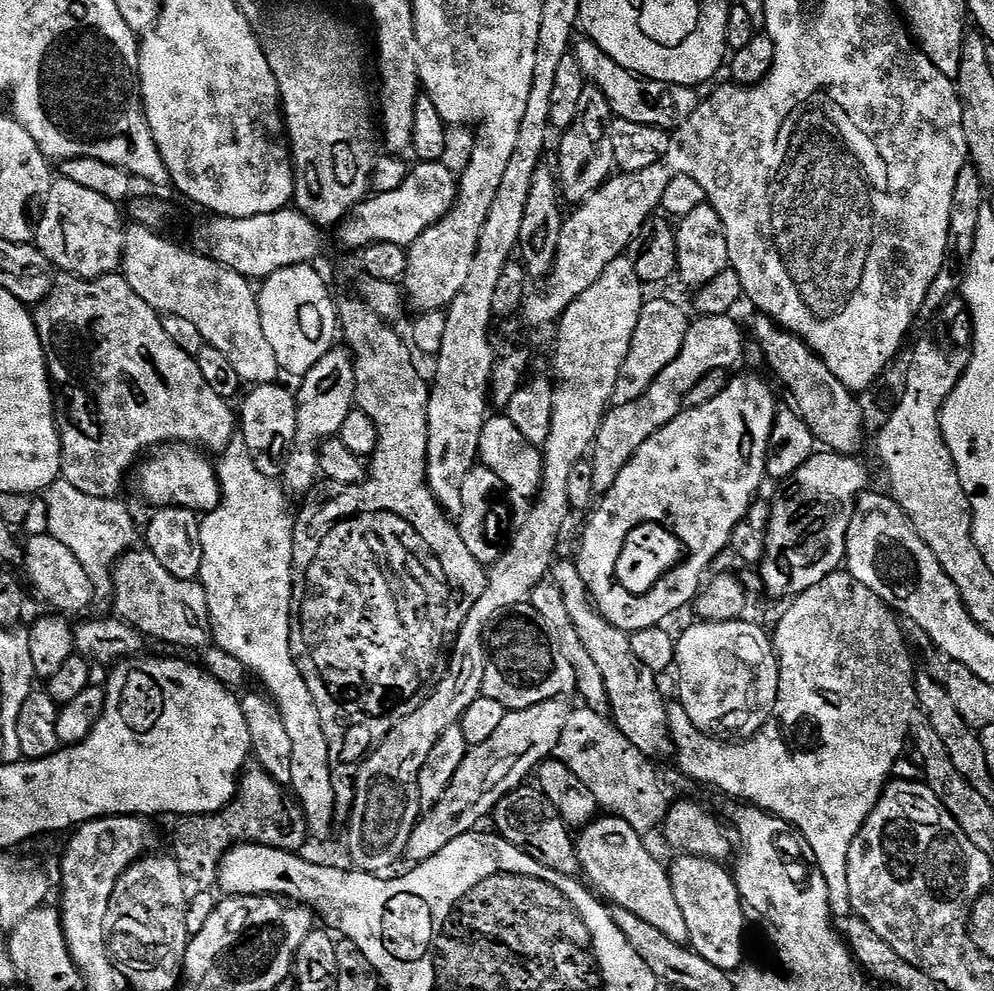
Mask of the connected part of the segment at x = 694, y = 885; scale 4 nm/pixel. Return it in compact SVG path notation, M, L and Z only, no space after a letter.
M701 856L675 857L672 868L667 869L668 881L672 883L674 898L678 902L678 910L684 919L683 931L686 933L687 943L693 952L696 952L711 966L720 968L722 971L732 974L741 967L744 956L744 908L740 891L736 889L736 882L731 871L724 869L723 863L714 860L703 860Z

